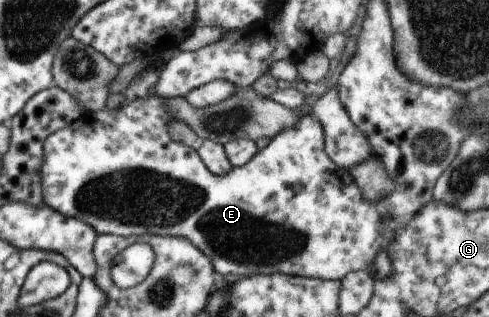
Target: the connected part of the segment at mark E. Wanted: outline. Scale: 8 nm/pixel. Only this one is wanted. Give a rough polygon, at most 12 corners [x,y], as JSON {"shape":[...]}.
{"shape":[[151,94],[43,142],[41,198],[220,276],[340,281],[392,230],[304,115],[210,172]]}

